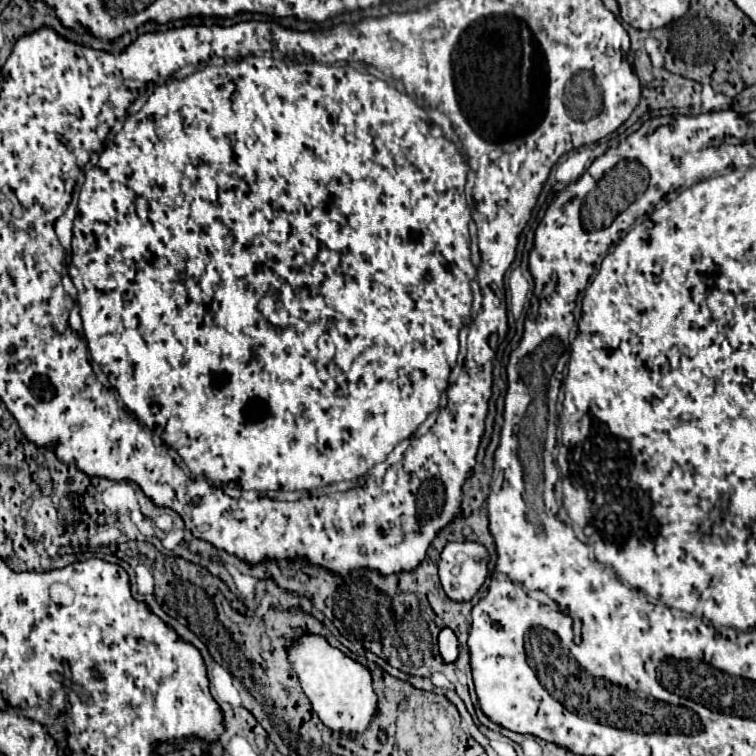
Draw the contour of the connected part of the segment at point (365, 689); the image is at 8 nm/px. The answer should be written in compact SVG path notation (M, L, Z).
M301 633L287 645L287 657L293 665L305 695L311 701L315 715L331 729L345 735L363 733L377 709L377 695L371 685L371 673L359 661L347 657L339 649L331 647L325 637L313 633Z

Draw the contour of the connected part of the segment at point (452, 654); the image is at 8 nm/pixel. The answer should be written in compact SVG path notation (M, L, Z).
M443 629L439 633L439 649L441 649L441 657L445 663L451 663L457 659L459 655L459 641L455 637L455 633L451 629Z

